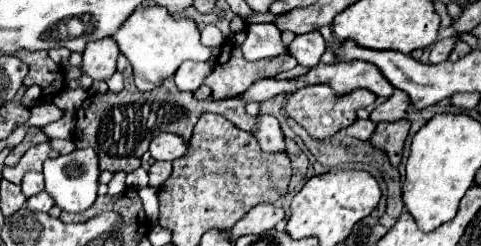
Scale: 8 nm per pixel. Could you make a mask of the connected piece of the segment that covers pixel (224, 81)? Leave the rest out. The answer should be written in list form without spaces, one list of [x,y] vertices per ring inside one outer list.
[[[235,16],[231,20],[231,34],[229,40],[223,44],[221,54],[215,62],[215,68],[211,72],[211,76],[207,76],[205,84],[213,90],[213,98],[233,98],[239,96],[241,92],[245,92],[255,80],[265,78],[265,76],[277,76],[283,70],[291,70],[293,66],[297,66],[297,60],[287,52],[283,56],[275,56],[275,58],[265,58],[265,60],[257,60],[257,62],[247,62],[241,54],[241,44],[245,40],[245,22],[239,20],[239,16]]]

